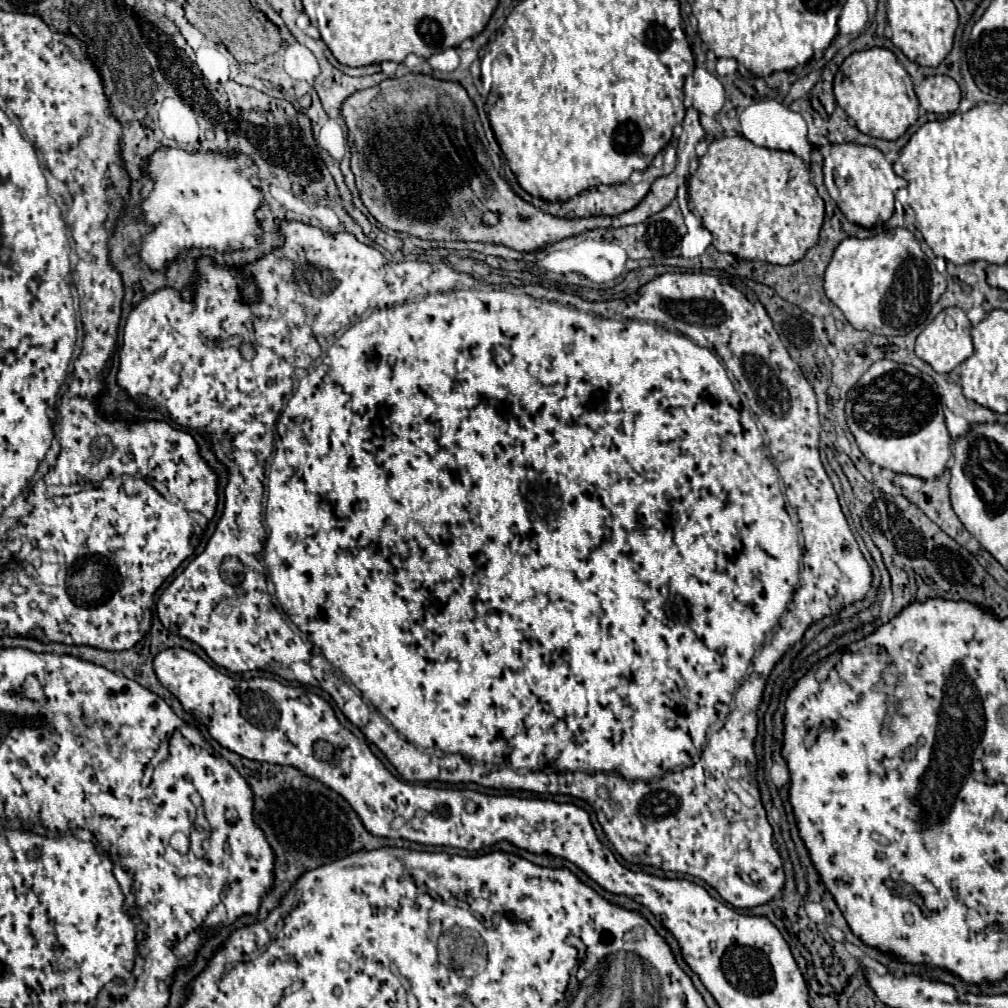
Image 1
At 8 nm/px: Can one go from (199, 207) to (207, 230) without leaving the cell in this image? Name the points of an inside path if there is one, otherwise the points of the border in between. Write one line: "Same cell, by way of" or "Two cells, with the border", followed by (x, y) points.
Same cell, by way of (198, 219)

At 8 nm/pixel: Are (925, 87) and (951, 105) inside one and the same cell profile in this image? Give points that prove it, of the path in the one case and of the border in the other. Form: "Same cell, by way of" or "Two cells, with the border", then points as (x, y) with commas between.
Same cell, by way of (930, 102)

